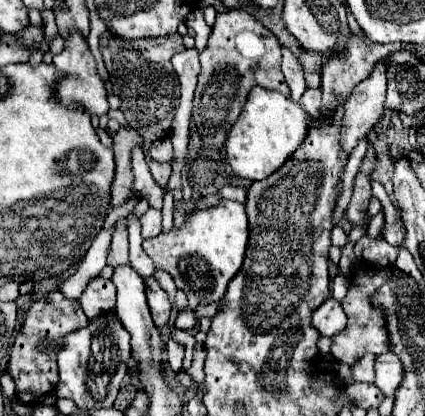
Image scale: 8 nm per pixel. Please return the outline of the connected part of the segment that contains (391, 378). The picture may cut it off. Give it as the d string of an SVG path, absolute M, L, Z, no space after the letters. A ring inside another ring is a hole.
M383 353L375 357L375 385L385 393L393 395L395 389L399 387L403 377L403 367L401 361L395 353Z

